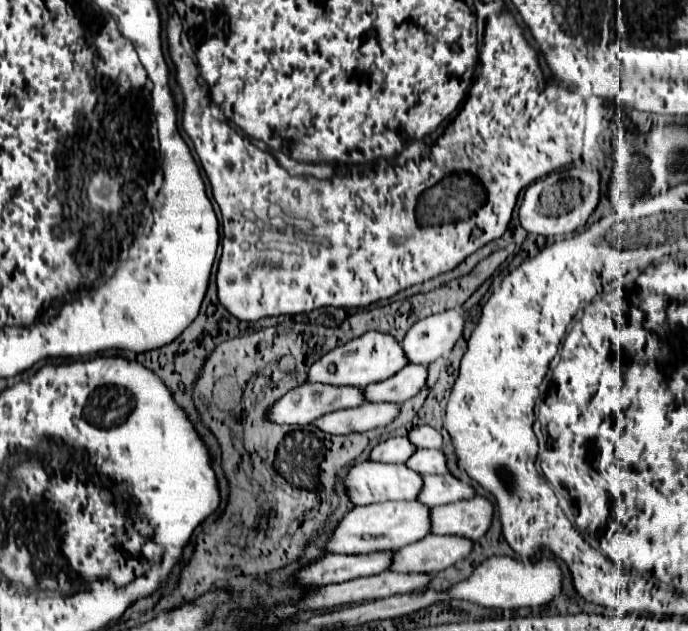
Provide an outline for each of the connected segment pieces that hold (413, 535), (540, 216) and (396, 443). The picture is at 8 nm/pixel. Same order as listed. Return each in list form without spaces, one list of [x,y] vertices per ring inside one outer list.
[[[417,500],[411,502],[383,502],[371,506],[359,506],[349,510],[333,530],[325,544],[327,554],[371,554],[379,550],[399,550],[411,542],[425,538],[431,530],[429,508]]]
[[[561,168],[527,188],[523,196],[523,204],[519,208],[519,224],[529,234],[541,234],[541,236],[571,234],[577,228],[585,226],[597,202],[599,202],[599,172],[597,170]]]
[[[389,438],[385,442],[379,442],[371,450],[369,460],[373,460],[373,462],[395,462],[395,464],[403,464],[413,452],[415,452],[415,446],[407,438]]]

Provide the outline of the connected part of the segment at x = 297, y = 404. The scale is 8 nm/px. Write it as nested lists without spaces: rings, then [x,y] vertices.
[[[303,384],[293,390],[289,390],[283,398],[279,398],[269,410],[267,420],[275,424],[311,424],[315,418],[343,410],[343,408],[355,408],[363,404],[363,390],[353,386],[325,386],[325,384]]]

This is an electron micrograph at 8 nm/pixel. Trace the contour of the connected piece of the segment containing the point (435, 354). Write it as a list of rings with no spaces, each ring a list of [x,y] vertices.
[[[447,310],[415,322],[405,334],[401,346],[409,364],[431,364],[447,356],[463,334],[463,310]]]

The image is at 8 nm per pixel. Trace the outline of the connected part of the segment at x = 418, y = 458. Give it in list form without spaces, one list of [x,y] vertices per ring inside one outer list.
[[[417,450],[407,462],[407,468],[415,470],[417,474],[445,474],[447,466],[445,466],[445,456],[441,450]]]

